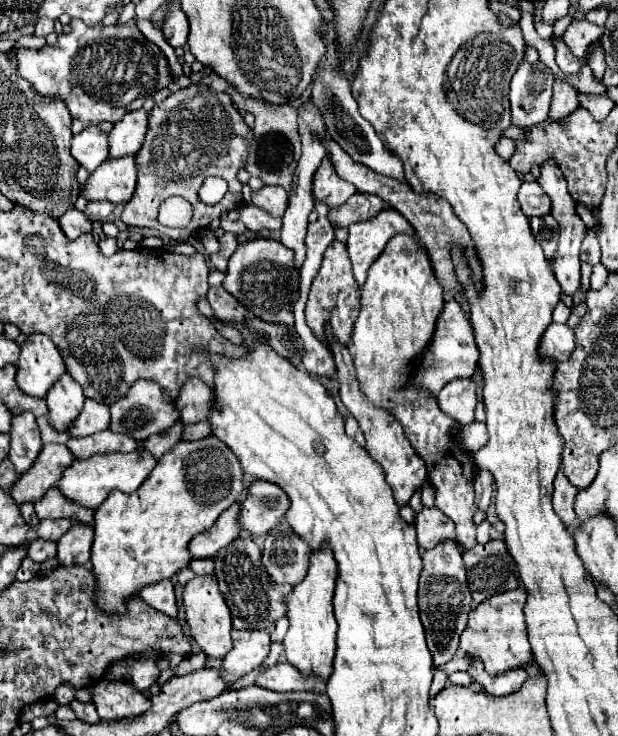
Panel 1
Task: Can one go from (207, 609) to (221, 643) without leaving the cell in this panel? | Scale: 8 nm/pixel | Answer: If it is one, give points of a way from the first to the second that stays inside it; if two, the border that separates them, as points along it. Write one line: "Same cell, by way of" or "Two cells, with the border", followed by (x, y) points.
Same cell, by way of (209, 629)

